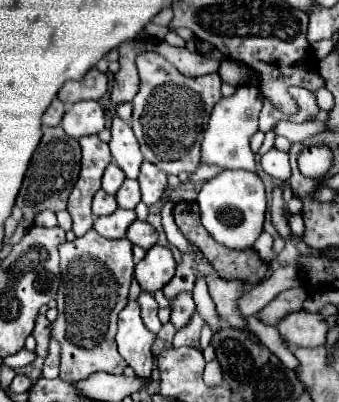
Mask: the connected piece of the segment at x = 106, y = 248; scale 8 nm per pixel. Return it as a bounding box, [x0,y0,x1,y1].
[52,229,134,383]

